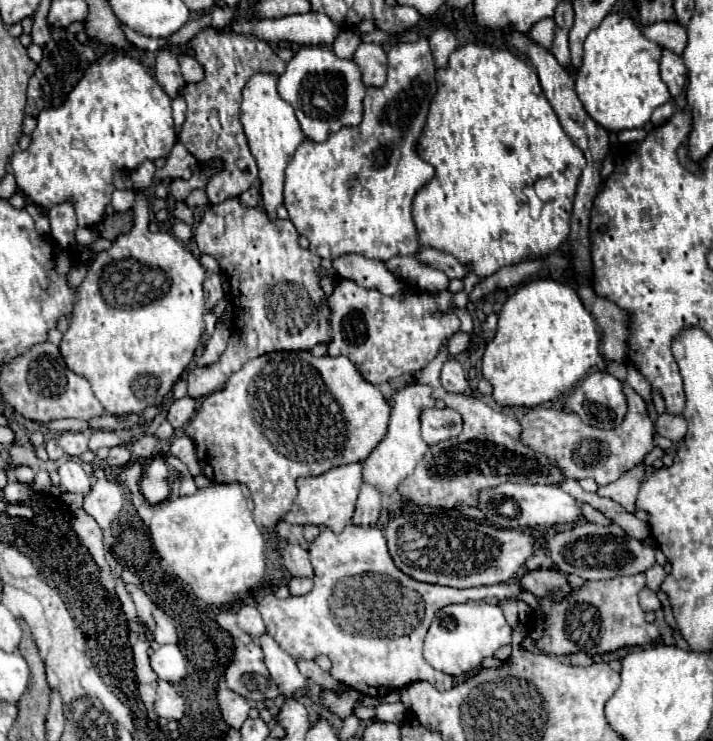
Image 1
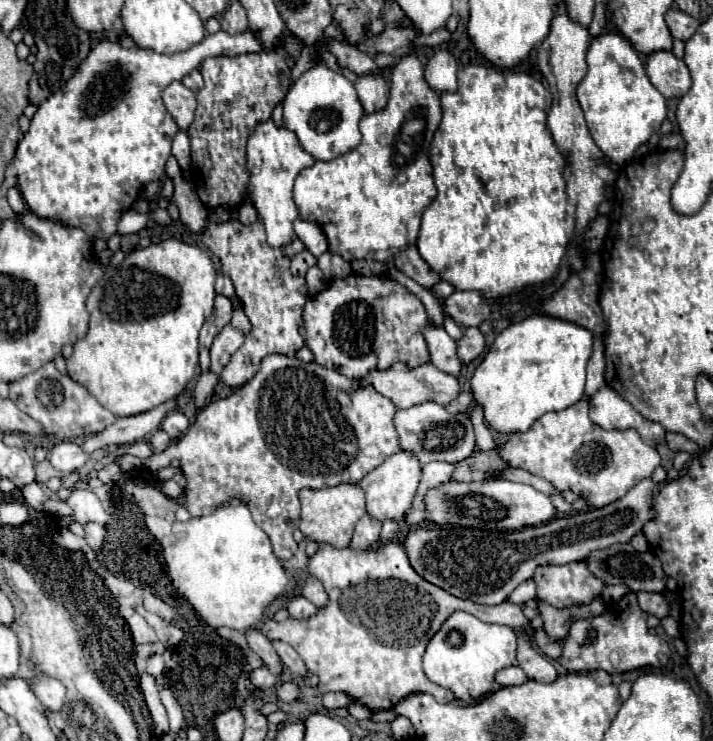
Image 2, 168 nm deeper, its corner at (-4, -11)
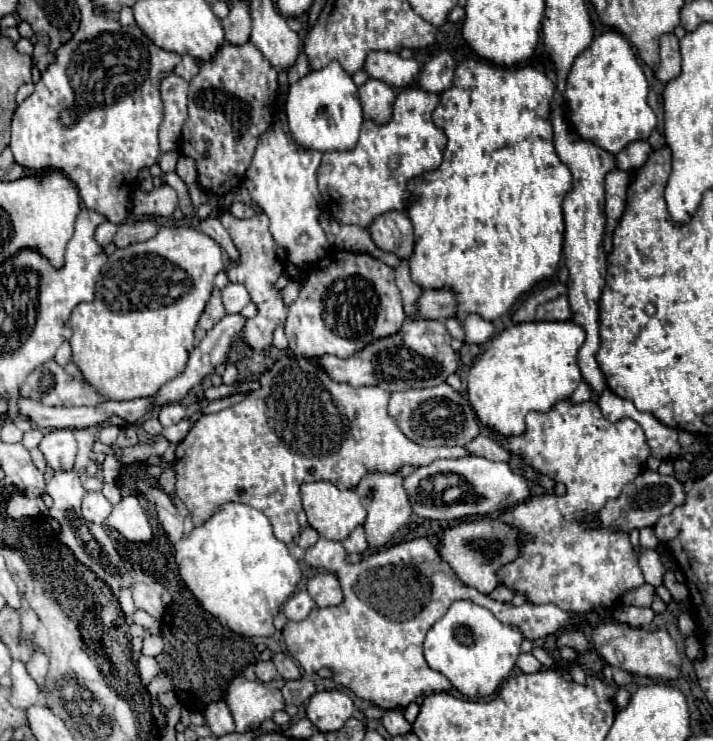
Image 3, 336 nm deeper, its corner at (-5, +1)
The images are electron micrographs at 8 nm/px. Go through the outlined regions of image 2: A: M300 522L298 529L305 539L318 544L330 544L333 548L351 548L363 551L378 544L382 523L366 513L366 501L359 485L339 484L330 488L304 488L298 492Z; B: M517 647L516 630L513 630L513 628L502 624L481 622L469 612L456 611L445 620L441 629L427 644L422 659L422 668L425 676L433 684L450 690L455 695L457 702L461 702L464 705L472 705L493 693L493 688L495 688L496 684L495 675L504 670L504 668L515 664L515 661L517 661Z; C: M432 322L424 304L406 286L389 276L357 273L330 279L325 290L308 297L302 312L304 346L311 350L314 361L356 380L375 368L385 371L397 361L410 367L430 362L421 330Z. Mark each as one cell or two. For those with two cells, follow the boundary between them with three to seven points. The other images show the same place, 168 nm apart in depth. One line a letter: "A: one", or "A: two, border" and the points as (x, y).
A: two, border (365, 512), (354, 525), (348, 546)
B: one
C: one

